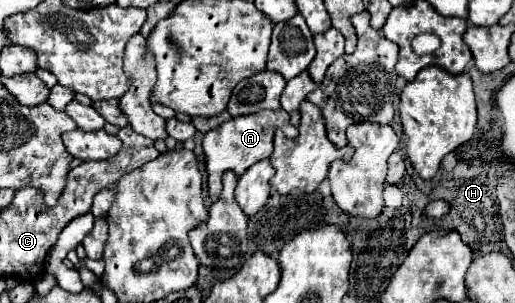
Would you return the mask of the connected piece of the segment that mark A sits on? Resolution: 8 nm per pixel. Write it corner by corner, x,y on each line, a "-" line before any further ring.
258,111
252,115
240,115
232,117
230,121
222,123
218,129
204,135
202,147
206,155
206,171
208,171
208,197
214,201
220,199
222,189
222,173
234,171
236,175
242,175
246,169
250,169
254,163
268,159
274,151
274,131
282,129
286,137
298,137
298,129
290,125
290,117
286,111

